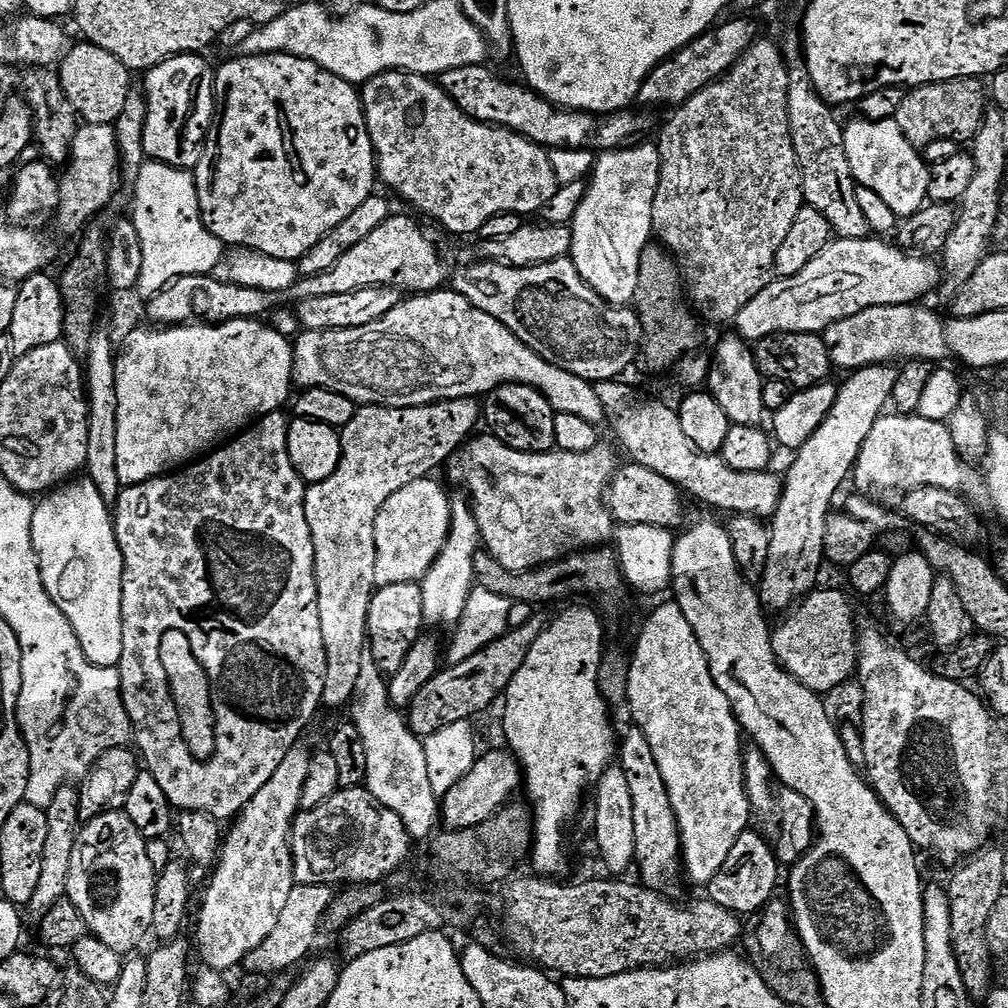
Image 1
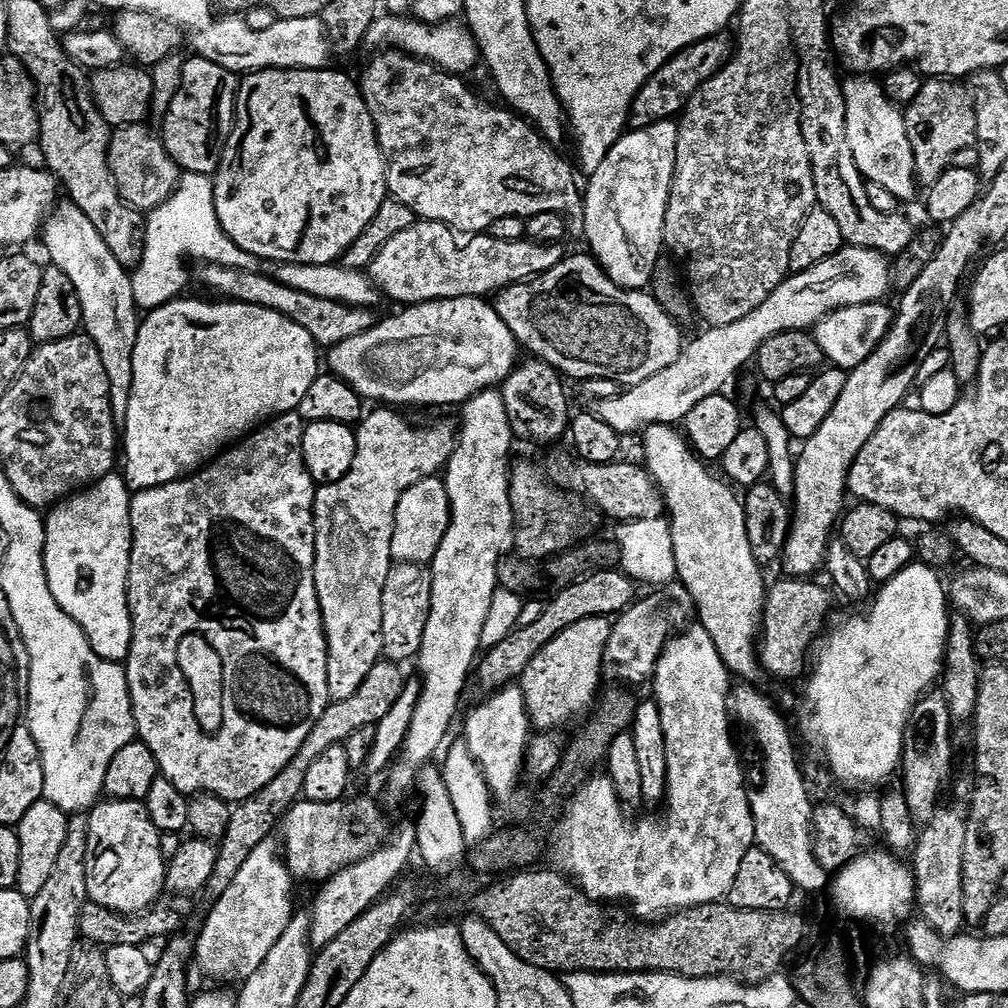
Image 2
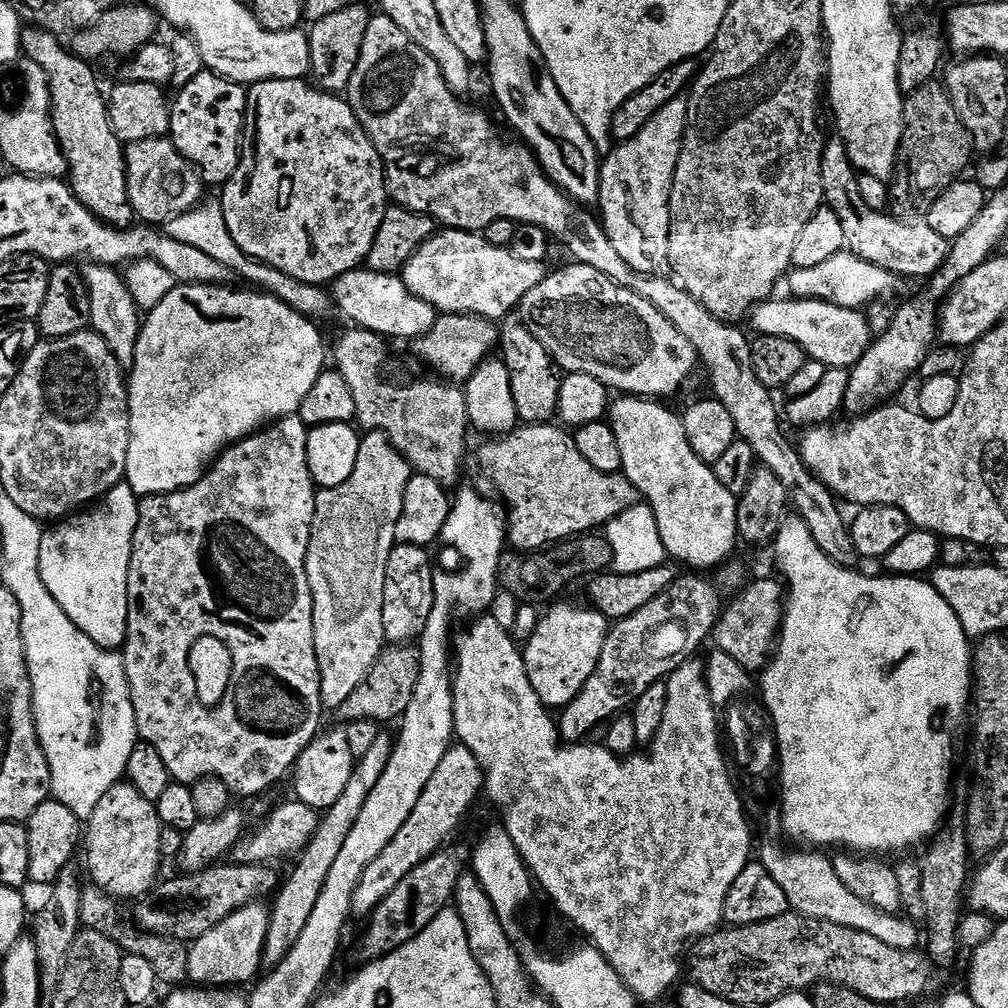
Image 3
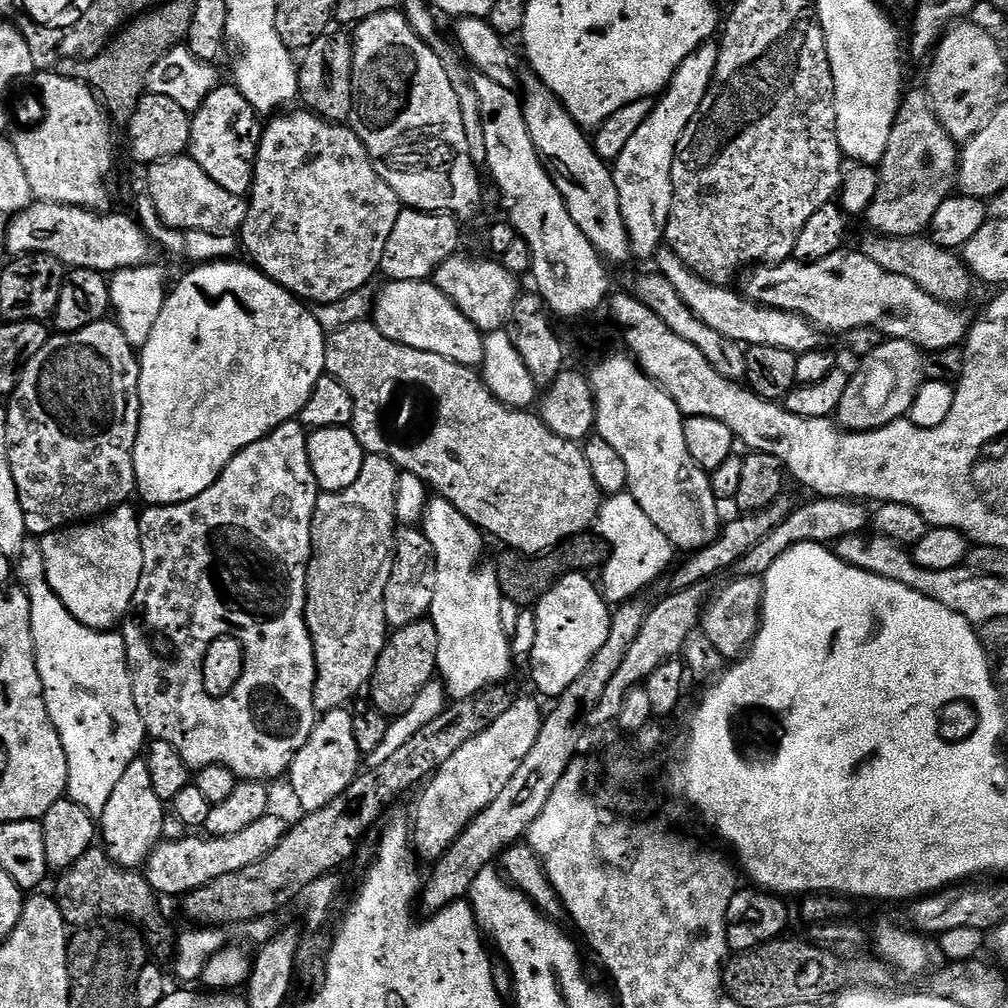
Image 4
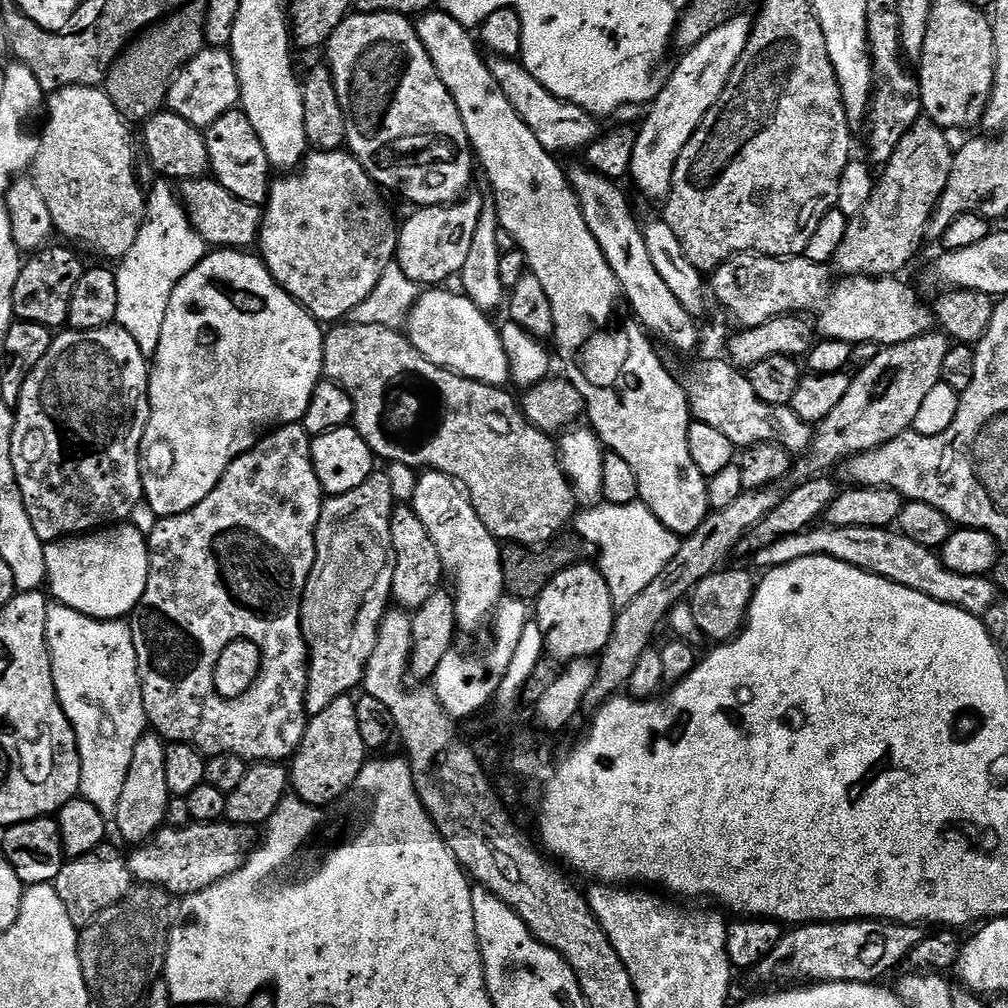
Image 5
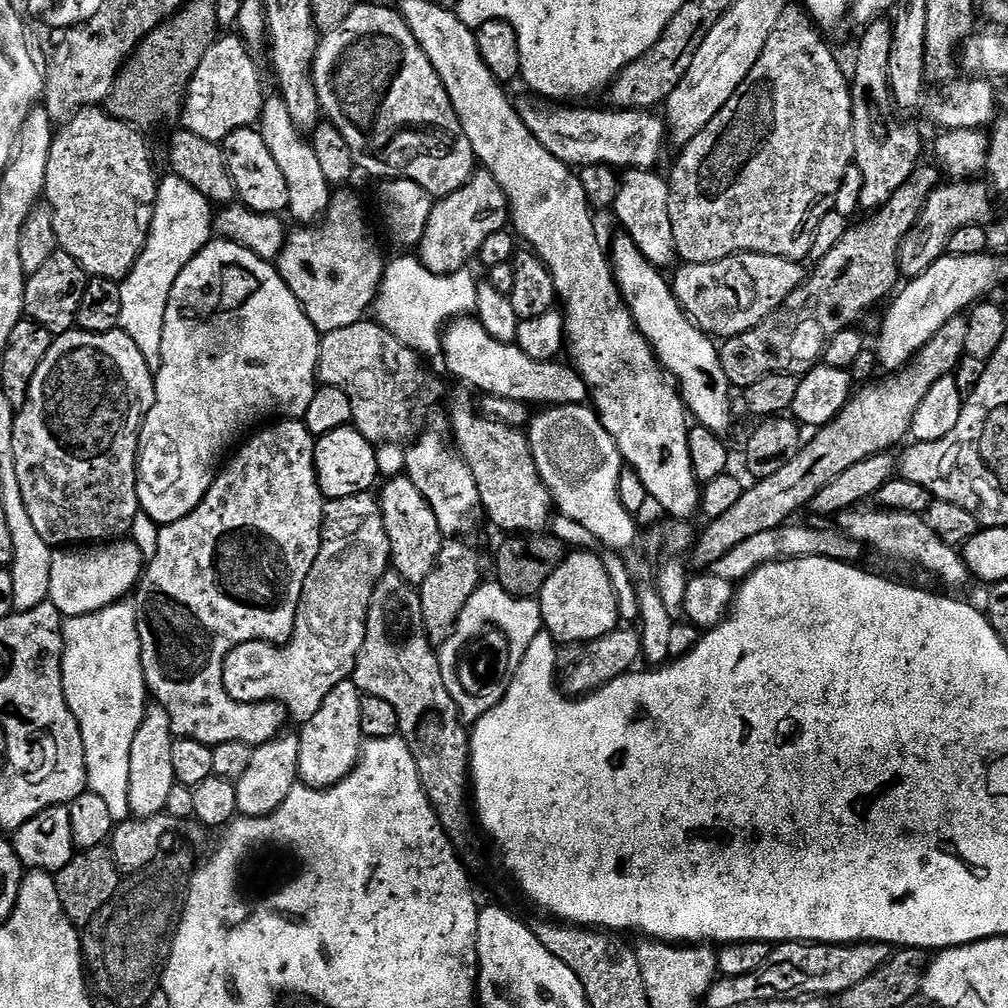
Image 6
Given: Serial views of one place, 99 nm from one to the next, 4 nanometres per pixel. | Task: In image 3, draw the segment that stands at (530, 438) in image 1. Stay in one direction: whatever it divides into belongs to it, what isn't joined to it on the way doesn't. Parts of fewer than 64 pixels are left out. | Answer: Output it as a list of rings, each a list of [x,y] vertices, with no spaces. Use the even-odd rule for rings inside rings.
[[[508,318],[499,325],[498,348],[504,351],[502,359],[510,374],[510,394],[514,394],[517,417],[525,425],[555,421],[562,372],[550,358],[546,346],[534,339],[519,319]]]

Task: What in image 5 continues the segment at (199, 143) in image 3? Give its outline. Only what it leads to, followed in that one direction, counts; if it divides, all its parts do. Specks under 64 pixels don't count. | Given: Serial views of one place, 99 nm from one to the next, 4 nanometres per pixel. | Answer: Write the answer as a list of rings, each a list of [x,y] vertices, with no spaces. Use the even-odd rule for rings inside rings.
[[[231,110],[222,114],[206,129],[209,150],[210,172],[214,179],[240,199],[248,203],[263,205],[270,191],[268,172],[270,165],[266,150],[243,110]]]

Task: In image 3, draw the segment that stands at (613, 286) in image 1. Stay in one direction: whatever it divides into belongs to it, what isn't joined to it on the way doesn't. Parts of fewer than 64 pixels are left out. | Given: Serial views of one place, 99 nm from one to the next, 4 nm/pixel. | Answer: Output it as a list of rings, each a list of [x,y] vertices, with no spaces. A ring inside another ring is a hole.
[[[687,99],[666,102],[638,135],[617,143],[600,166],[598,219],[626,266],[647,276],[659,273],[668,262],[672,179],[687,125]]]

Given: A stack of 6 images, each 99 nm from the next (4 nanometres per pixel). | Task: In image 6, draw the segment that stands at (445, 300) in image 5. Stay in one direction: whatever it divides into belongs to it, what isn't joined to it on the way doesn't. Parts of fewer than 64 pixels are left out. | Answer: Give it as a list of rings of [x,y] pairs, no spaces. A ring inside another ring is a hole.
[[[457,318],[445,327],[442,333],[442,357],[448,368],[460,380],[473,384],[477,393],[517,400],[529,406],[583,405],[589,399],[590,390],[571,363],[541,362],[528,357],[515,343],[504,343],[491,337],[476,318]]]

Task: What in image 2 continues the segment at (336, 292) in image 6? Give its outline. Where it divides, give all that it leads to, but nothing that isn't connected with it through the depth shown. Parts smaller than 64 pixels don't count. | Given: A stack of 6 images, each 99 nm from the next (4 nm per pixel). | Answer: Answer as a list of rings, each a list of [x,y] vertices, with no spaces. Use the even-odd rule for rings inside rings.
[[[325,66],[323,68],[263,68],[261,72],[250,72],[243,77],[244,81],[239,81],[236,90],[236,103],[234,105],[234,113],[236,117],[232,120],[232,133],[228,136],[228,141],[222,144],[222,151],[220,153],[220,166],[214,173],[212,180],[212,189],[214,190],[214,206],[218,214],[218,222],[232,241],[242,250],[246,250],[251,256],[256,257],[261,262],[279,262],[281,264],[335,264],[345,254],[346,250],[350,250],[350,246],[354,246],[354,242],[358,242],[358,238],[370,226],[370,222],[374,220],[374,214],[378,214],[378,210],[382,206],[382,202],[389,195],[388,183],[385,180],[385,158],[384,153],[380,151],[380,140],[376,137],[376,127],[372,121],[372,115],[368,112],[368,107],[364,101],[364,95],[360,92],[359,83],[355,79],[351,80],[344,72],[331,72],[331,67]]]

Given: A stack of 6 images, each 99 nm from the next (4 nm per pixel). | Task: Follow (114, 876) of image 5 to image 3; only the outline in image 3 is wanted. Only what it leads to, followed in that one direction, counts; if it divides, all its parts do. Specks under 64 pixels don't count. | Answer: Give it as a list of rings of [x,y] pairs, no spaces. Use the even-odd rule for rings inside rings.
[[[95,886],[85,887],[81,900],[81,923],[93,932],[104,934],[119,945],[122,952],[144,958],[152,965],[154,974],[161,985],[167,987],[181,987],[188,979],[189,947],[181,940],[172,940],[168,937],[154,935],[136,927],[133,923],[118,922],[118,908],[115,899],[105,890]]]

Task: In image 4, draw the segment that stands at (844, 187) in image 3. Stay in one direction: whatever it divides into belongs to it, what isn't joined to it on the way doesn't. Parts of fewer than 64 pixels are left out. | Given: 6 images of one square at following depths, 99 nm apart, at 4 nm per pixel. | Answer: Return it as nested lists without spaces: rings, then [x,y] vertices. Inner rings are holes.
[[[872,234],[872,237],[862,245],[865,256],[869,256],[882,270],[890,274],[898,274],[902,278],[910,278],[926,294],[936,300],[953,306],[963,305],[963,300],[972,292],[974,276],[969,271],[964,260],[955,251],[939,248],[931,238],[918,236],[881,236]]]

